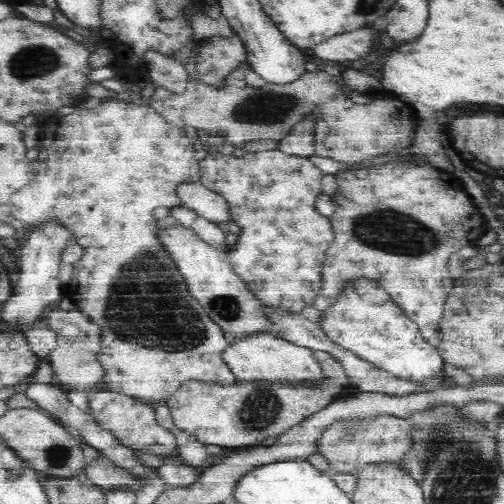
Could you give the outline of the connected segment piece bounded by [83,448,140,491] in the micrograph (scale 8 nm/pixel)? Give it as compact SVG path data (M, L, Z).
M98 450L98 456L90 462L86 462L83 467L83 472L88 475L88 478L94 483L100 485L105 491L116 486L131 486L133 490L138 489L139 482L134 481L134 477L112 463L112 460Z

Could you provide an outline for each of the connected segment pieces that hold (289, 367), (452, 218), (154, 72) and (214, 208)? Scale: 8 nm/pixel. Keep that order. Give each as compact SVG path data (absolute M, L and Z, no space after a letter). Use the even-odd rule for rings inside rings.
M273 329L257 330L244 337L236 337L224 348L221 359L230 367L235 380L316 380L320 376L320 366L315 351L278 338L272 331Z
M392 161L364 170L346 169L335 173L338 184L354 182L356 172L380 172L392 176L392 190L372 204L358 204L342 194L330 197L332 209L330 226L334 240L326 252L320 272L320 294L336 296L338 282L350 280L354 274L372 276L380 280L382 288L390 292L404 313L416 322L424 339L432 345L441 340L439 332L444 300L453 287L454 279L447 269L448 256L463 245L475 244L487 228L487 223L473 199L454 184L455 175L436 169L426 162L413 165Z
M156 52L147 54L147 69L152 82L158 87L179 95L190 83L187 68L172 57Z
M183 183L178 191L183 204L200 216L215 223L231 220L231 202L220 193L206 188L202 183Z

